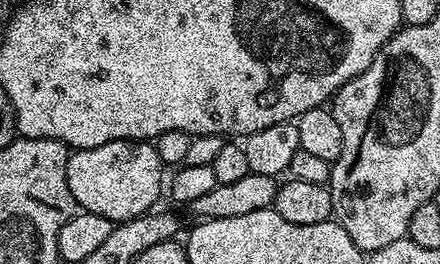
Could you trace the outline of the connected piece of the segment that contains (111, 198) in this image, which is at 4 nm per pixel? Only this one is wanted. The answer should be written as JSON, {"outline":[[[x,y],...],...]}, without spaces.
{"outline":[[[115,139],[106,145],[98,145],[94,149],[76,149],[69,154],[66,165],[66,185],[70,185],[70,193],[74,197],[80,211],[98,213],[102,217],[111,219],[113,224],[125,223],[139,215],[147,215],[157,206],[160,190],[165,190],[166,165],[158,157],[155,146],[148,141],[135,139]]]}

